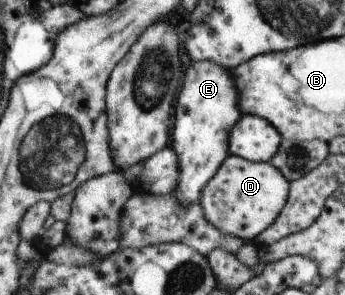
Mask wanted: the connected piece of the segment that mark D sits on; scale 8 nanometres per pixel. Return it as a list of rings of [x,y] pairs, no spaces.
[[[229,155],[208,181],[197,203],[205,219],[213,227],[249,243],[275,223],[288,199],[289,190],[290,181],[276,166],[269,162],[250,162],[245,158]]]

